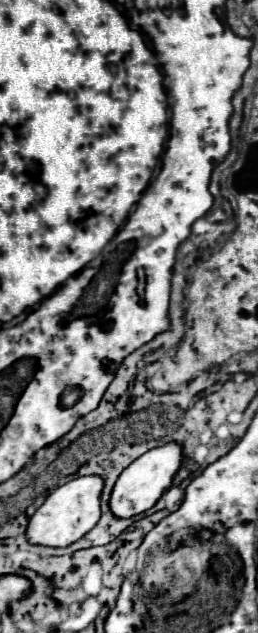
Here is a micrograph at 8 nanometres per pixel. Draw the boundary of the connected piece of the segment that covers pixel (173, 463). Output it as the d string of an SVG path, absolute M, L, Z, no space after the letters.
M168 443L164 447L150 449L148 453L138 457L130 467L126 467L126 471L122 471L122 475L118 477L118 481L112 489L112 495L110 495L110 511L114 513L114 517L128 519L128 517L148 511L160 499L164 489L168 489L172 485L172 477L178 471L180 461L182 461L180 445Z

